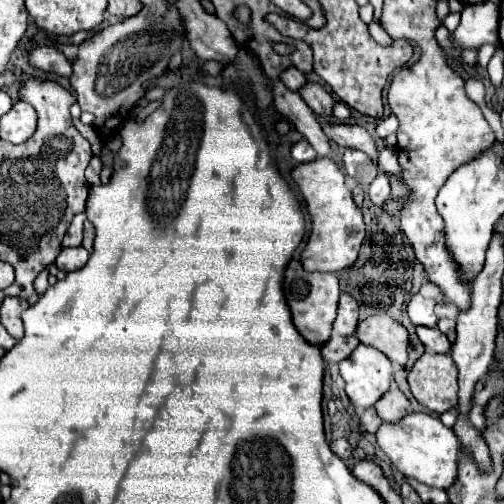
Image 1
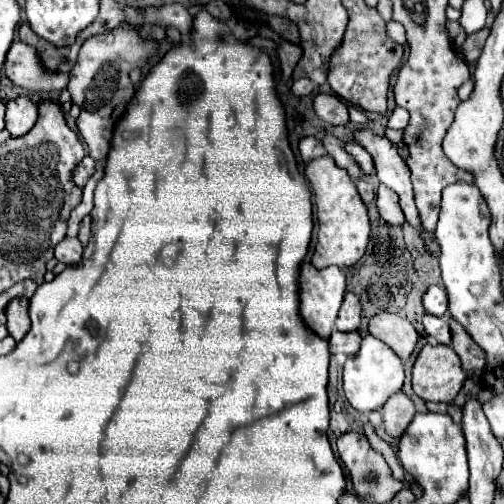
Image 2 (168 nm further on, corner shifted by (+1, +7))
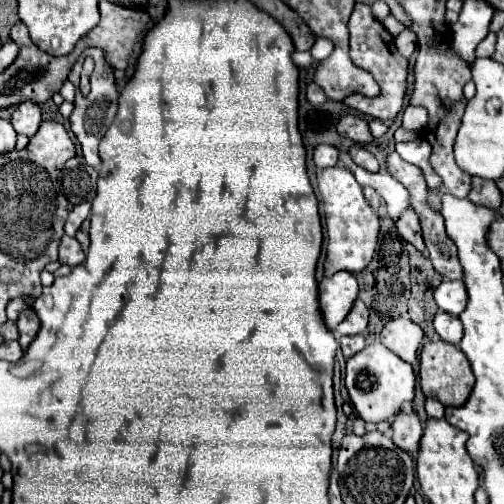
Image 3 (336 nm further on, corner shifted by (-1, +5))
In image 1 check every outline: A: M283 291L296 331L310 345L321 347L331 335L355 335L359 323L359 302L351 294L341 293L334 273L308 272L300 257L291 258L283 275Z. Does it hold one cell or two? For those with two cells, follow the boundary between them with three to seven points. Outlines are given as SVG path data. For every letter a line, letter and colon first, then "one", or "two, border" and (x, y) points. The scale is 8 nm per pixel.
A: two, border (341, 293), (338, 297), (336, 314), (332, 322), (333, 334)

